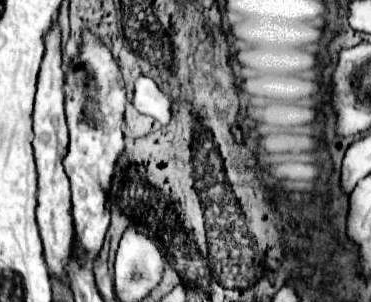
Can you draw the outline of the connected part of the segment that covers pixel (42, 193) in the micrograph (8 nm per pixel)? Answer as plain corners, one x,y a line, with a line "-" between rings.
57,20
51,24
51,30
43,36
45,54
37,80
37,96
35,96
35,114
33,114
33,148
39,172
39,206
37,206
37,222
43,240
43,256
49,268
49,274
55,278
65,276
67,256
71,254
73,240
73,222
71,222
71,200
69,200
69,178
63,170
63,156
67,154
69,132
63,112
63,70
61,70
61,30

